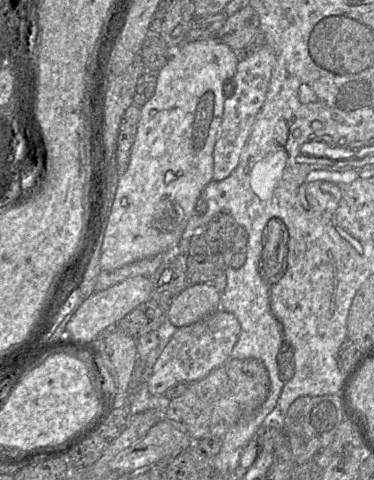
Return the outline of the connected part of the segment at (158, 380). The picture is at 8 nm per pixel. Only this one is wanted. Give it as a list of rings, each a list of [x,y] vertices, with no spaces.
[[[223,309],[191,325],[178,328],[153,366],[148,380],[149,392],[155,396],[163,396],[169,388],[178,383],[192,383],[203,379],[231,358],[239,333],[238,319]]]

